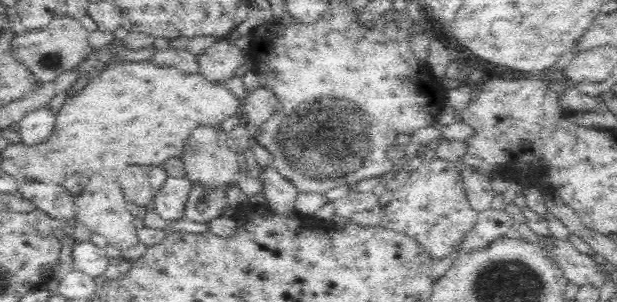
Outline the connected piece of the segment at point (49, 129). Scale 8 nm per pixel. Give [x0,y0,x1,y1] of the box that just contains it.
[18,106,55,144]

